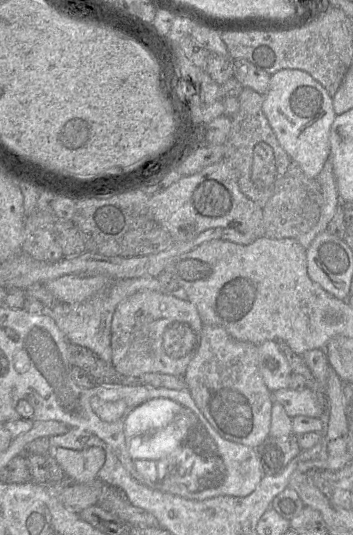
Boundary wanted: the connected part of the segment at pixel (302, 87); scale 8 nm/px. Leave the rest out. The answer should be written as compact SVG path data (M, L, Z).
M282 69L270 76L269 87L264 95L262 110L279 145L289 158L300 167L306 177L316 178L330 155L329 134L336 117L333 100L327 90L305 71Z

